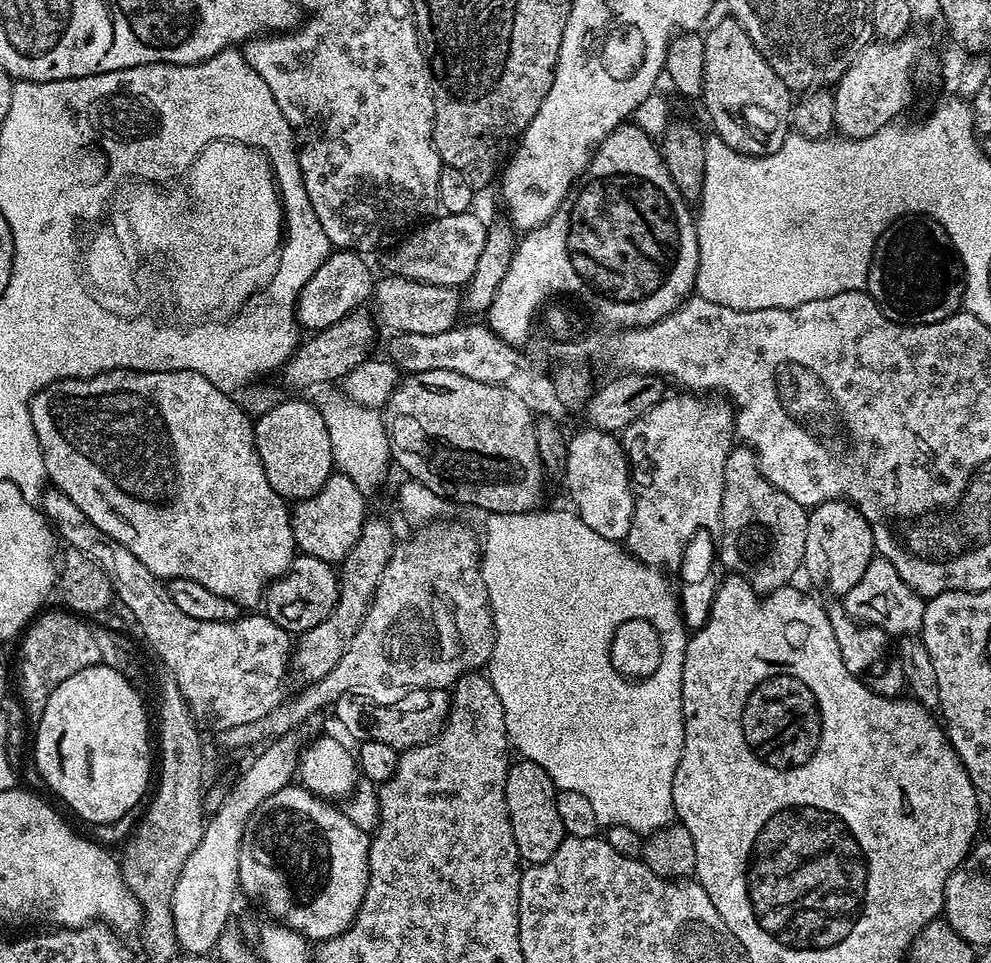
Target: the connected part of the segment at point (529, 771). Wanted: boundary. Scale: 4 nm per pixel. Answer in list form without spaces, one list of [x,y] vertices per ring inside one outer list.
[[[520,758],[517,761],[517,764],[515,761],[508,769],[506,806],[510,814],[510,826],[514,830],[514,846],[518,846],[521,861],[525,865],[531,866],[546,862],[546,858],[550,858],[550,854],[554,854],[554,850],[558,850],[558,846],[563,842],[566,833],[562,826],[562,818],[558,818],[558,806],[556,805],[558,789],[555,782],[550,778],[550,774],[546,774],[546,770],[542,770],[542,766],[538,766],[529,760]]]

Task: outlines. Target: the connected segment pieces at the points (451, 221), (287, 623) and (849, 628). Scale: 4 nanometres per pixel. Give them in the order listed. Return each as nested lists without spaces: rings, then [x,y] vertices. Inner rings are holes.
[[[469,210],[440,214],[429,219],[419,230],[405,235],[391,249],[393,252],[388,260],[387,271],[393,276],[442,287],[455,288],[467,284],[474,274],[474,266],[478,266],[484,243],[488,241],[485,221],[480,221],[474,213]]]
[[[300,554],[280,579],[268,585],[262,601],[262,612],[288,633],[299,634],[318,626],[318,622],[331,614],[339,593],[337,569],[322,562],[322,558]]]
[[[829,603],[827,610],[830,630],[834,630],[834,642],[838,642],[838,654],[842,654],[846,670],[850,670],[850,674],[862,681],[874,694],[899,697],[905,691],[906,685],[900,657],[894,651],[893,637],[881,628],[857,624],[855,618],[845,610],[843,603]]]

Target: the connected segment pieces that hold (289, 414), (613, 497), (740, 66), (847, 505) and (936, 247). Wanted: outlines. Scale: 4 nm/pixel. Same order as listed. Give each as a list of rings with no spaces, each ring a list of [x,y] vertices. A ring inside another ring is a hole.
[[[284,400],[255,417],[254,427],[258,458],[266,470],[270,486],[274,486],[278,495],[285,501],[295,502],[322,490],[328,477],[333,475],[334,465],[330,434],[319,407],[315,408],[308,400]]]
[[[591,426],[585,429],[567,441],[568,457],[562,483],[568,487],[571,507],[576,515],[590,526],[590,530],[594,530],[594,534],[602,534],[602,538],[607,540],[627,541],[636,498],[632,495],[632,478],[623,443],[611,432]]]
[[[725,18],[720,20],[712,29],[707,29],[704,36],[704,95],[702,103],[712,119],[711,131],[726,142],[734,150],[747,156],[769,156],[782,146],[782,142],[790,135],[790,121],[792,119],[792,105],[794,93],[791,88],[774,74],[770,62],[762,58],[758,46],[750,42],[750,34],[742,30],[737,20]]]
[[[847,499],[824,500],[809,511],[802,568],[805,573],[808,571],[817,593],[825,592],[832,596],[828,598],[843,598],[850,590],[854,590],[854,586],[858,586],[858,578],[866,574],[866,566],[870,566],[875,552],[872,527],[855,504]]]
[[[919,214],[897,220],[878,238],[868,271],[866,291],[877,306],[886,309],[889,316],[901,322],[933,324],[961,311],[964,281],[960,257],[952,249],[950,238],[942,225]],[[888,256],[892,259],[892,268],[897,277],[884,280],[884,263]]]

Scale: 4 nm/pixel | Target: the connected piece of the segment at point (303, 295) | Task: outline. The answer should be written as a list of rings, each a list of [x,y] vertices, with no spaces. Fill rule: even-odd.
[[[332,250],[328,257],[314,270],[310,282],[296,298],[295,319],[299,327],[312,328],[308,330],[319,330],[334,326],[342,318],[346,318],[351,312],[357,311],[361,306],[369,303],[373,295],[374,277],[368,269],[368,264],[363,255],[351,250]]]

